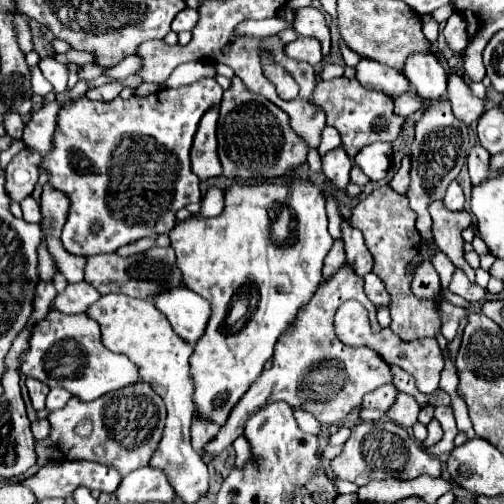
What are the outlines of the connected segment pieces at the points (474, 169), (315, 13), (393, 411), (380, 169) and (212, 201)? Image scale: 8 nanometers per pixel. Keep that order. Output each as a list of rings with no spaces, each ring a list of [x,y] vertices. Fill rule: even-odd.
[[[480,144],[474,146],[468,154],[468,170],[470,170],[470,178],[472,184],[482,182],[484,178],[490,178],[492,174],[488,172],[488,150],[484,150]]]
[[[304,6],[304,8],[294,10],[294,18],[296,18],[296,32],[300,36],[318,38],[322,42],[322,54],[328,56],[328,52],[330,52],[330,30],[326,26],[324,14],[312,6]]]
[[[400,392],[400,408],[388,408],[386,416],[392,422],[408,428],[418,422],[418,412],[420,412],[420,404],[414,400],[414,396]]]
[[[378,142],[378,144],[364,146],[354,156],[354,164],[366,176],[370,176],[370,180],[380,182],[380,180],[386,178],[386,172],[388,172],[388,166],[390,166],[390,156],[392,156],[392,144]]]
[[[210,188],[206,194],[204,194],[204,198],[202,198],[202,208],[200,208],[200,212],[198,212],[198,216],[200,218],[210,218],[210,216],[216,216],[216,214],[220,214],[222,212],[222,208],[224,208],[224,198],[222,198],[222,190],[220,188]]]

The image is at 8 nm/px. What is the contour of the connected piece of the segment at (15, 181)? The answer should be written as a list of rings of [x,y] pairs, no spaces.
[[[24,148],[20,154],[12,158],[6,168],[6,192],[12,202],[22,202],[26,196],[32,194],[40,168],[40,154],[36,150]]]

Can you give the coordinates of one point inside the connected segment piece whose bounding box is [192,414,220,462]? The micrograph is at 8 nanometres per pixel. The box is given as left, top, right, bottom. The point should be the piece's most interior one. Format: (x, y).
(202, 430)

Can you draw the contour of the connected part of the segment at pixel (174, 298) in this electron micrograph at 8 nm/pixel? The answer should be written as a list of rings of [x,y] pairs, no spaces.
[[[176,286],[160,290],[152,296],[152,302],[168,318],[180,338],[196,342],[200,334],[204,334],[210,306],[202,296],[184,286]]]

